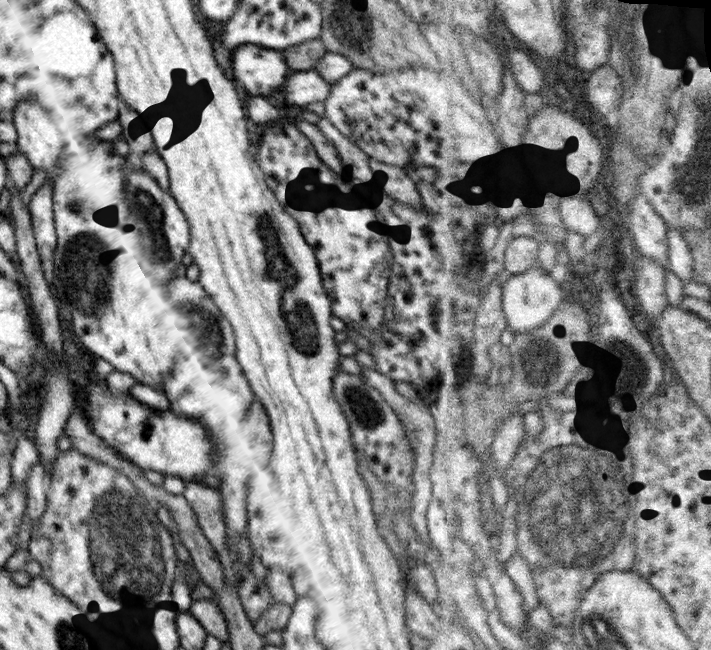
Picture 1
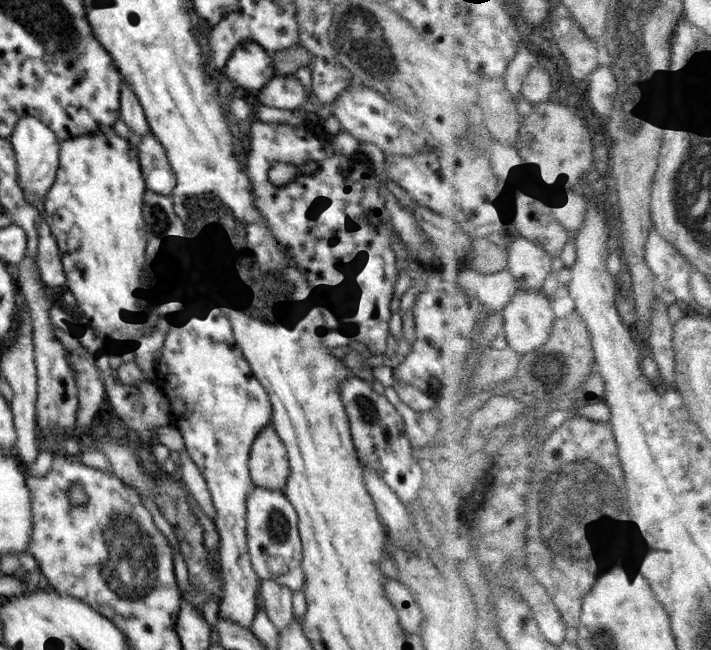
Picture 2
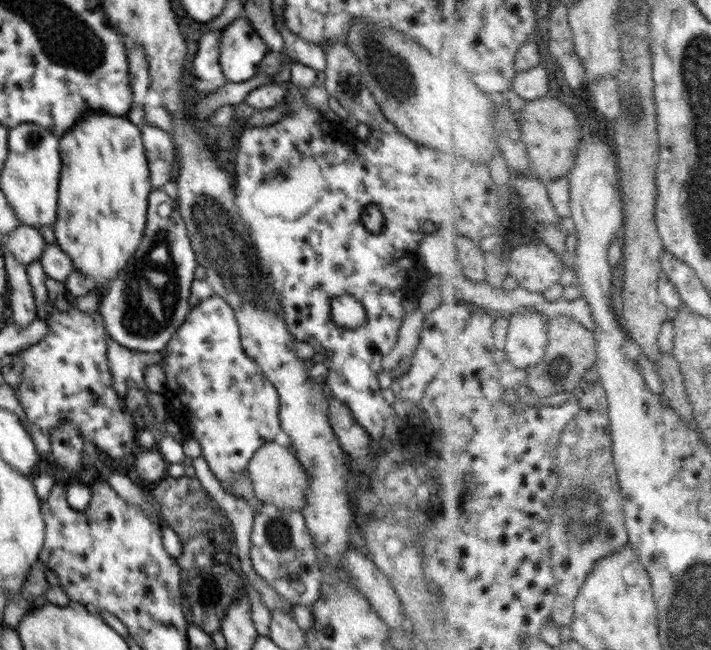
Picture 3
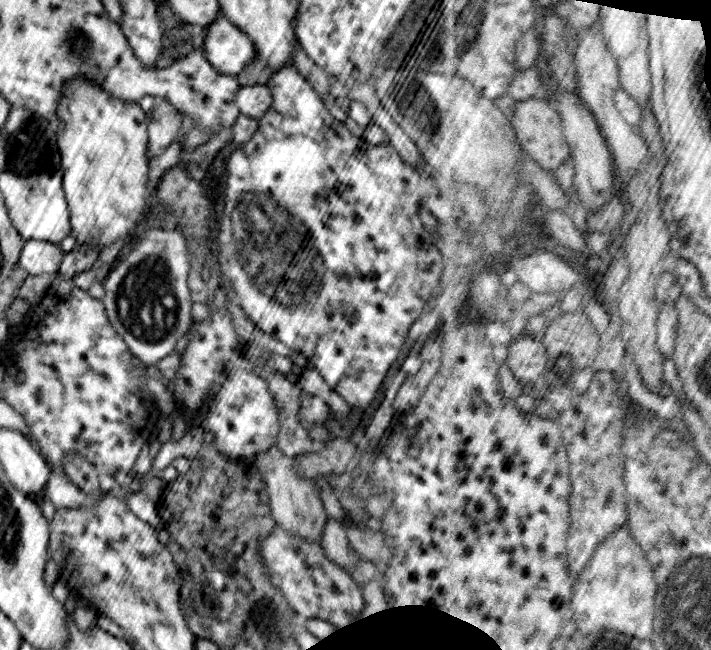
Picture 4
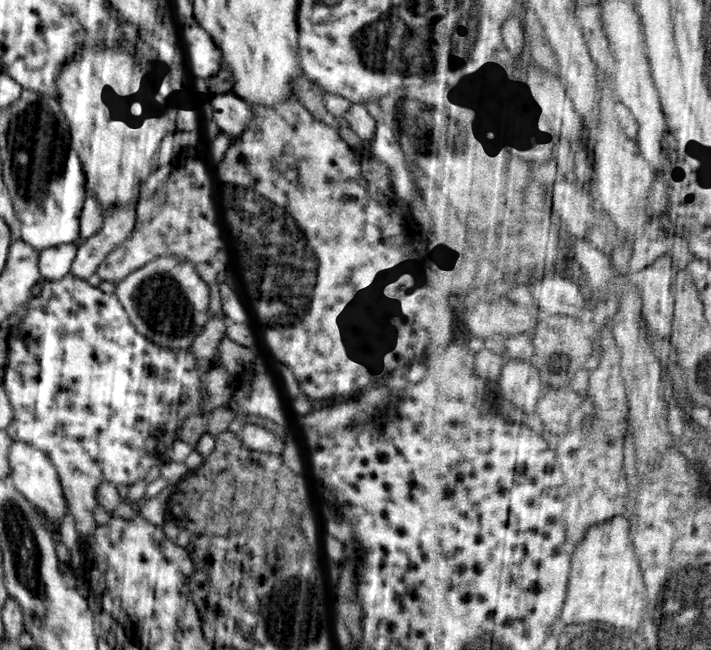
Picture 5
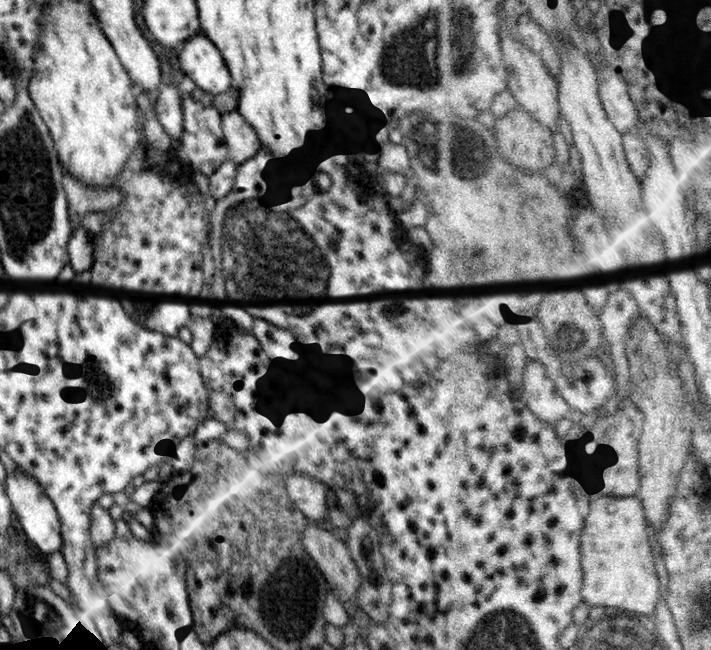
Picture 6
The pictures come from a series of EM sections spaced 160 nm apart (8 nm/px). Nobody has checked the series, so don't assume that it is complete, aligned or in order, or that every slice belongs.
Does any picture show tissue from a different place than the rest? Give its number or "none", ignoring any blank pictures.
none

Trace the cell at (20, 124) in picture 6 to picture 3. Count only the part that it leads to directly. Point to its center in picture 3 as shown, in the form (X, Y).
(30, 179)

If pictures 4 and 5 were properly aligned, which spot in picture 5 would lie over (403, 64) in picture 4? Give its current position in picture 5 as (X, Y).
(393, 67)

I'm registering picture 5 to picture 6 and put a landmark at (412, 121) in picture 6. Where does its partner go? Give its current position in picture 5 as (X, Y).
(407, 106)

